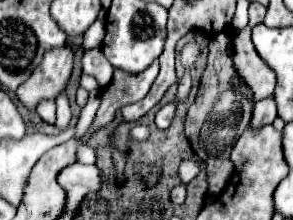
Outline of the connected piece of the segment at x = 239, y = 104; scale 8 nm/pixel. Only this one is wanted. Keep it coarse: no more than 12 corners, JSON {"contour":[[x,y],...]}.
{"contour":[[225,34],[207,68],[185,136],[207,168],[207,194],[233,174],[231,148],[251,122],[253,96],[237,78]]}

